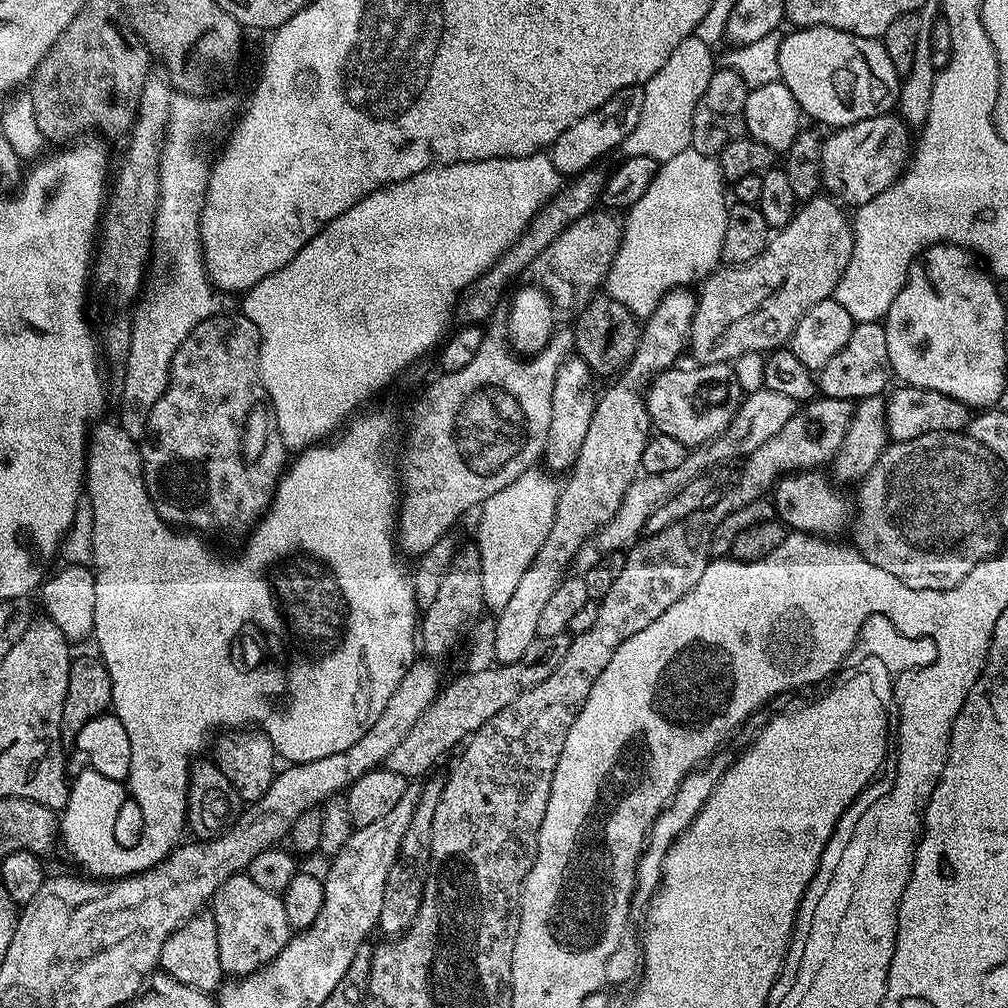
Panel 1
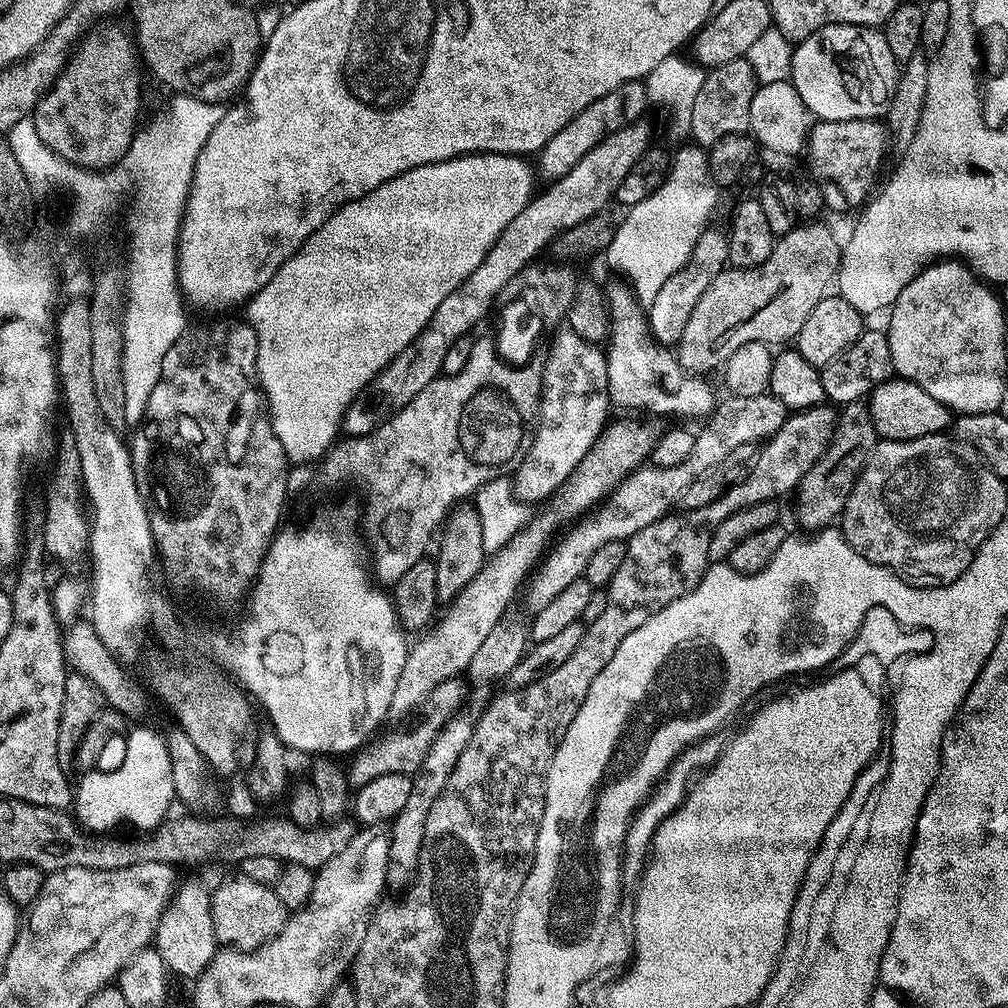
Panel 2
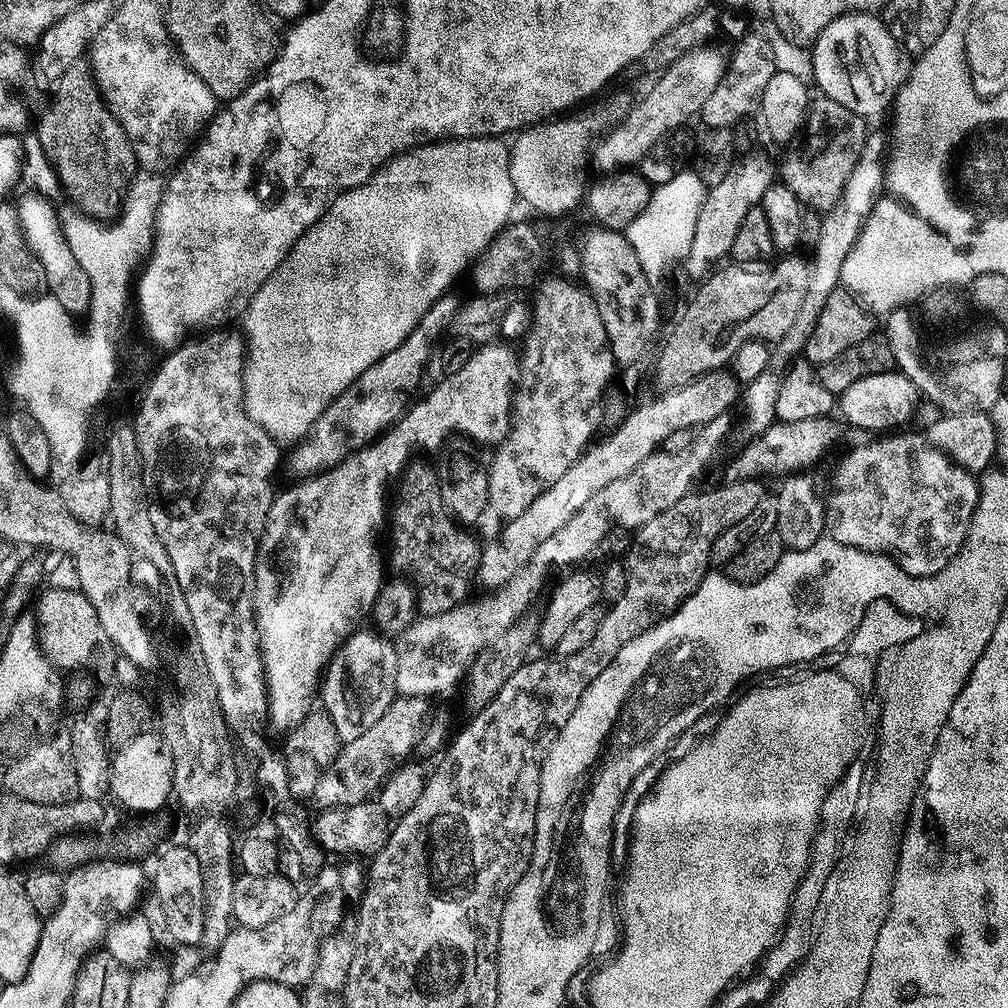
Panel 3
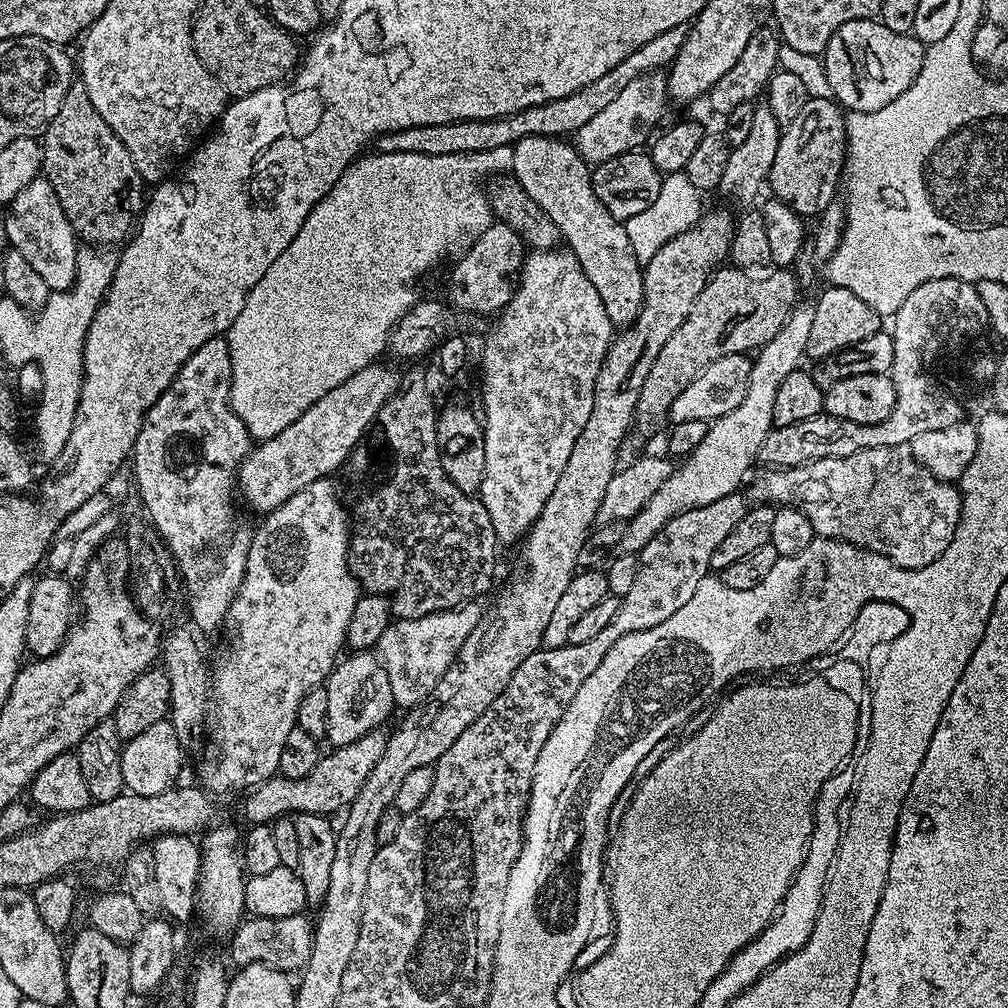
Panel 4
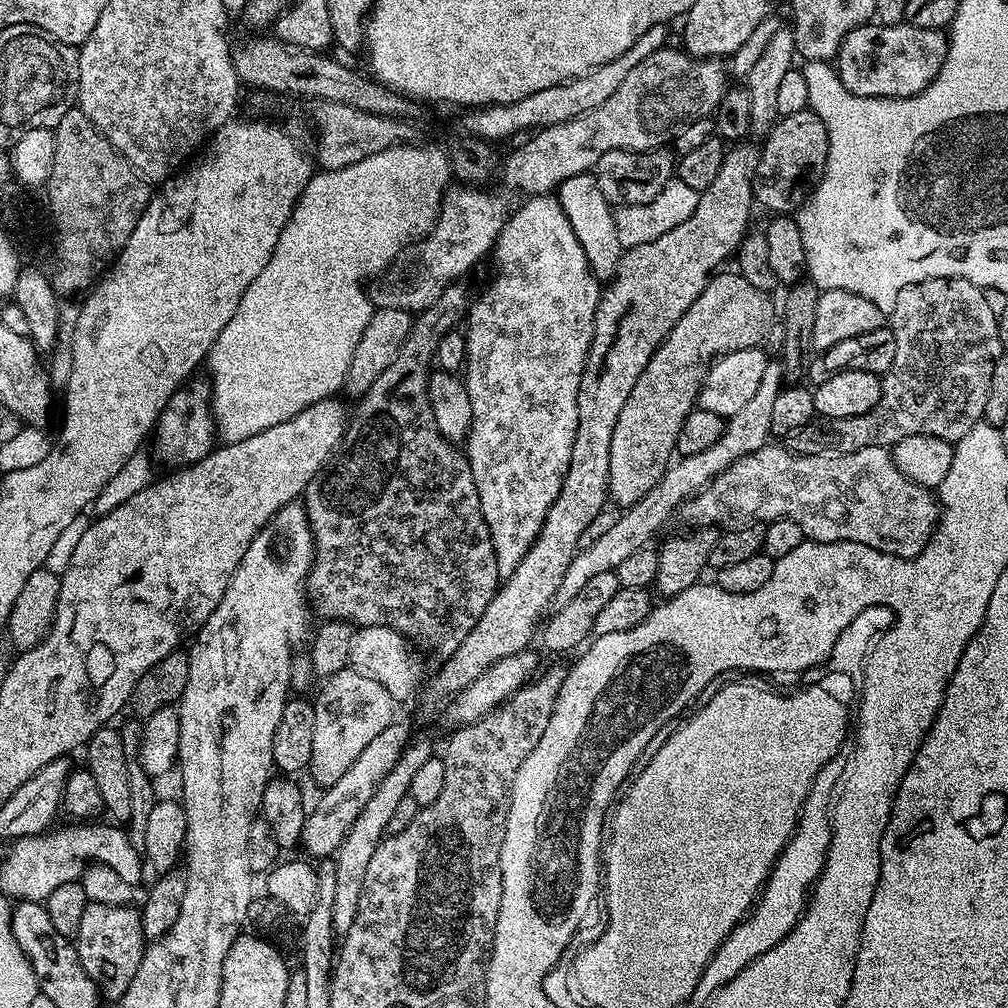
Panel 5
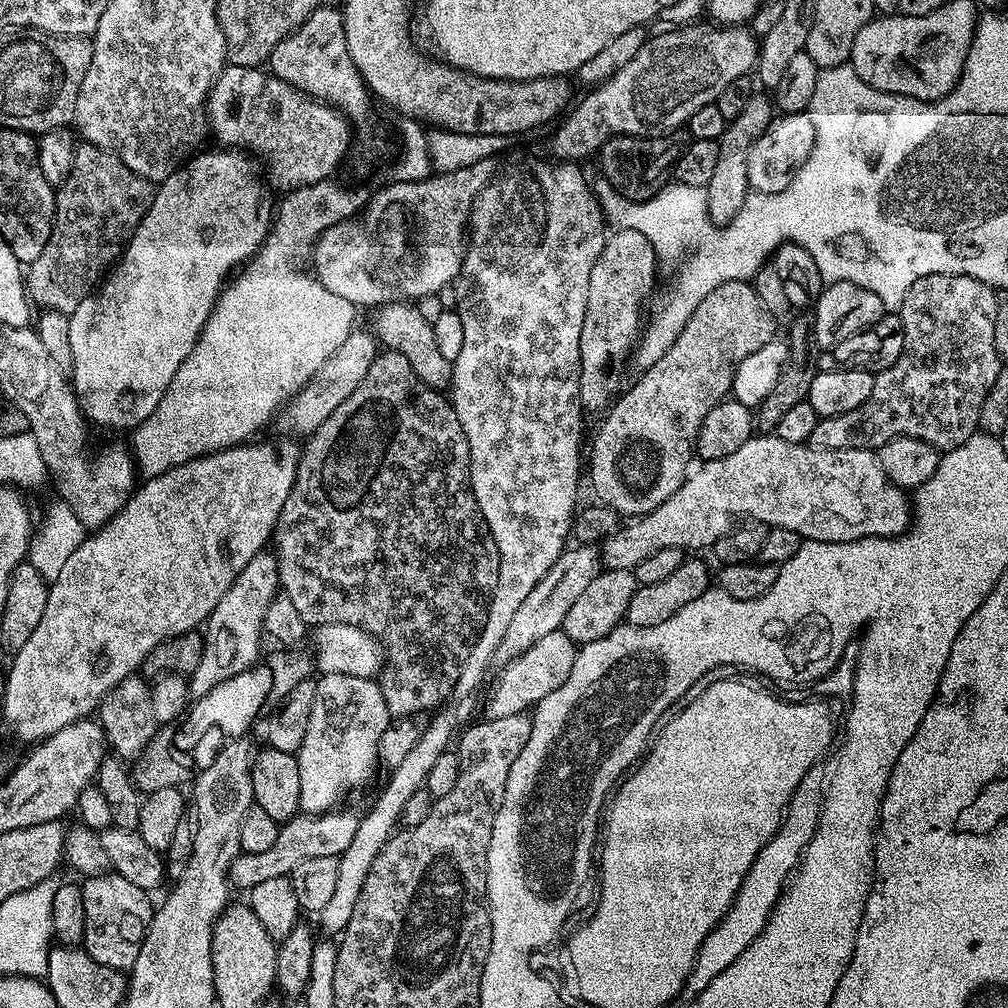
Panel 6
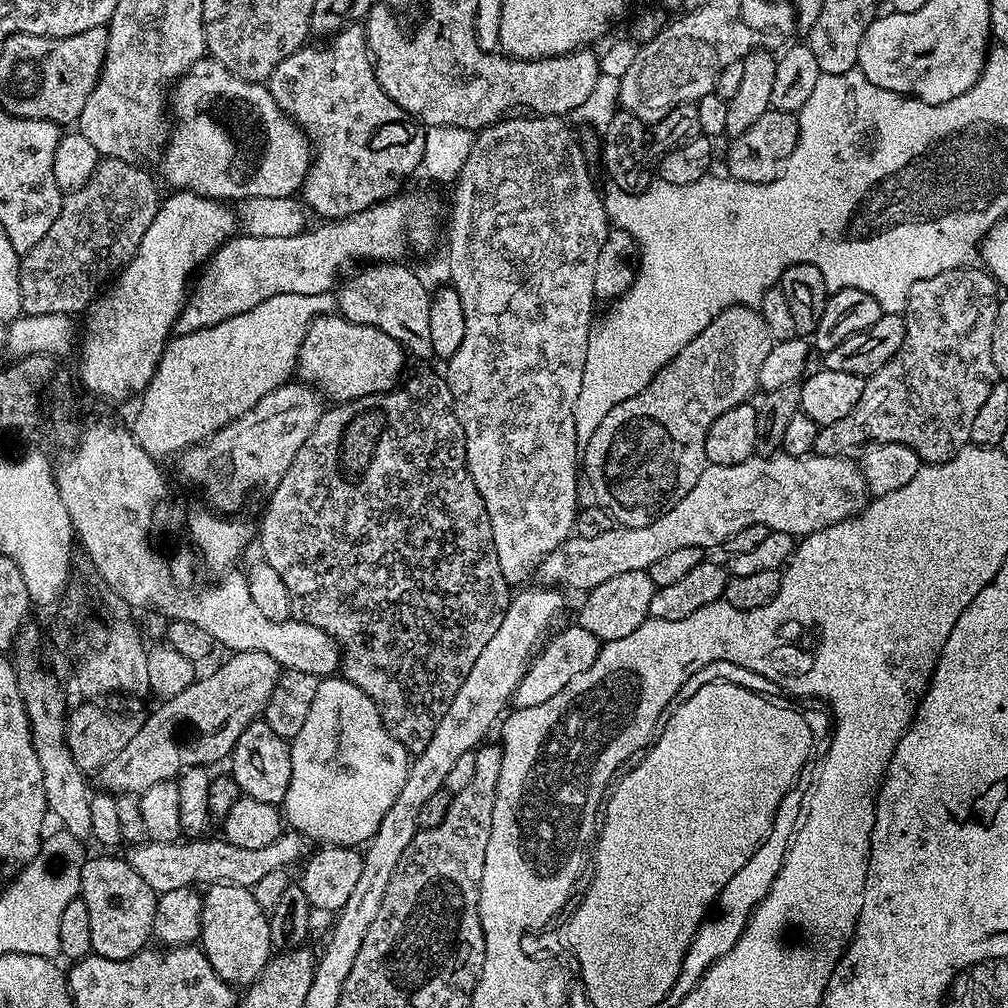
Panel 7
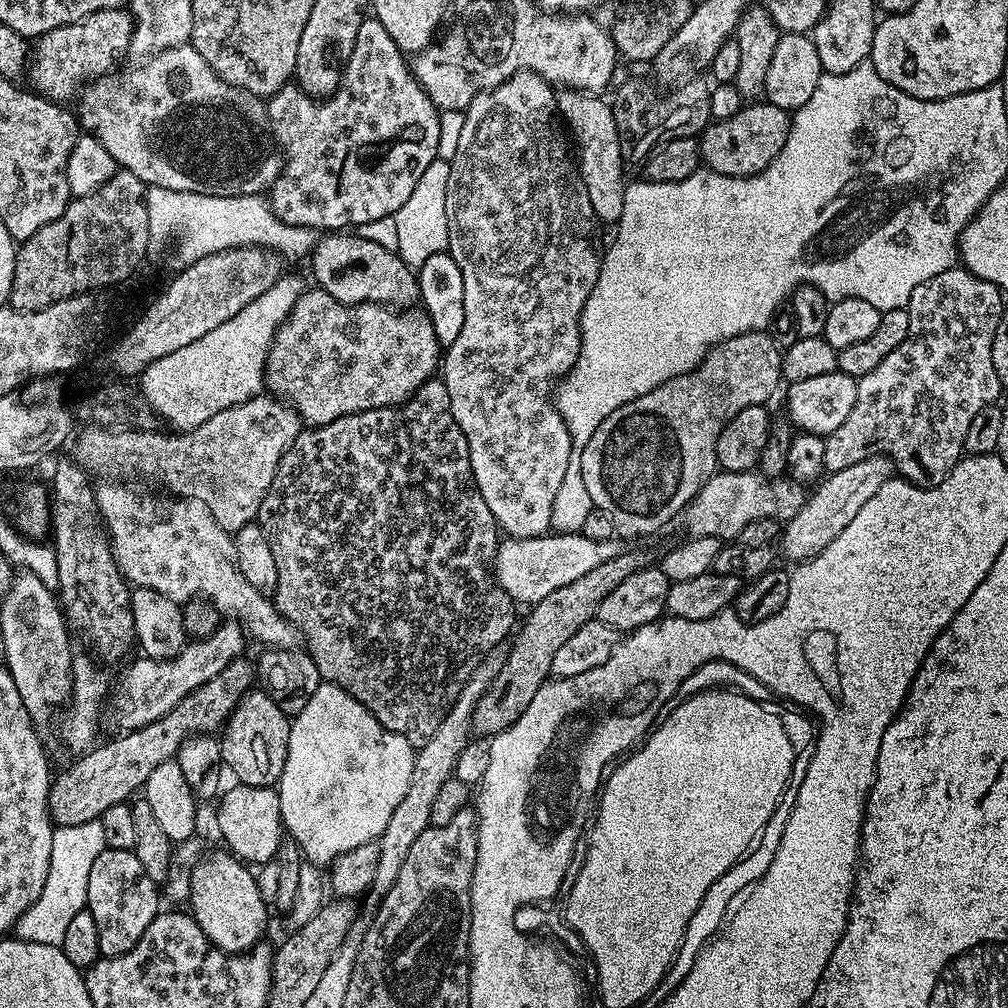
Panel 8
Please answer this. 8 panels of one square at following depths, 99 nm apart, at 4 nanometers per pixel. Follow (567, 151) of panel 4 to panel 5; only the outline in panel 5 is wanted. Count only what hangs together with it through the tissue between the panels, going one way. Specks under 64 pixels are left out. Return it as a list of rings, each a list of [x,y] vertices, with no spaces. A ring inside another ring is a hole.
[[[583,172],[572,178],[566,178],[558,189],[558,199],[566,218],[574,226],[574,234],[582,242],[582,248],[588,258],[588,264],[597,280],[607,282],[616,275],[622,255],[622,245],[616,229],[616,214],[613,205],[602,194],[595,175]]]

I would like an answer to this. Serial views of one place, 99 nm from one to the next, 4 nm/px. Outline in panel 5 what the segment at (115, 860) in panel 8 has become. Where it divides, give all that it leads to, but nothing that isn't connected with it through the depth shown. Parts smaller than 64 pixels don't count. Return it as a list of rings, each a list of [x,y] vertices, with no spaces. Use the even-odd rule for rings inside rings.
[[[90,902],[86,910],[82,910],[82,922],[78,922],[74,937],[76,953],[82,962],[82,970],[90,974],[105,1001],[115,1002],[126,994],[126,986],[134,982],[134,974],[138,974],[138,966],[144,957],[146,937],[140,917],[141,909],[132,907],[128,904]]]

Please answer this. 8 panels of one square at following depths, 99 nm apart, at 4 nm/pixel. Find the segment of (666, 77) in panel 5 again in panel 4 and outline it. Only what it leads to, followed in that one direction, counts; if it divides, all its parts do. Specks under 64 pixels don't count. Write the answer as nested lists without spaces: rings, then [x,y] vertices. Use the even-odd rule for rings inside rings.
[[[663,71],[648,72],[645,76],[634,78],[622,89],[622,94],[606,106],[595,118],[590,118],[586,126],[574,133],[576,153],[589,165],[595,166],[614,158],[623,152],[639,149],[644,139],[649,139],[648,131],[667,114],[667,104],[670,104],[668,82]]]

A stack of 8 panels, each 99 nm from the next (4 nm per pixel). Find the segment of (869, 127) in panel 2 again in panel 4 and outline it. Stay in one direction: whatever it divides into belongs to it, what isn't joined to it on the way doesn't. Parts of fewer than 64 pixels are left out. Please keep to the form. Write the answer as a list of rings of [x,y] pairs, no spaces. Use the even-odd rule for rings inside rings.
[[[813,96],[806,101],[793,121],[783,125],[778,150],[774,153],[774,166],[770,166],[767,187],[772,188],[771,195],[775,199],[786,202],[786,206],[790,206],[790,210],[794,210],[801,218],[819,217],[820,213],[826,210],[826,206],[830,206],[837,199],[836,192],[838,196],[844,175],[844,158],[848,151],[845,119],[845,113],[835,99]]]

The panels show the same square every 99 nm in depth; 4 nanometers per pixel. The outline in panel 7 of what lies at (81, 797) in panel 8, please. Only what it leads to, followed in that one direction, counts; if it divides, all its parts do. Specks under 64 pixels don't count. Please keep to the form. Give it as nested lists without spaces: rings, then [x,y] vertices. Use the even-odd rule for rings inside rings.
[[[255,650],[232,652],[225,664],[220,664],[209,676],[196,678],[188,688],[176,697],[160,702],[156,709],[141,723],[139,730],[118,750],[114,758],[107,760],[98,773],[99,787],[113,794],[135,792],[137,794],[150,790],[150,786],[158,786],[158,782],[175,780],[184,768],[197,766],[213,766],[219,760],[227,761],[232,755],[232,747],[238,742],[242,730],[250,726],[252,721],[263,713],[264,707],[274,694],[274,686],[280,680],[282,667],[270,658],[269,654]]]

